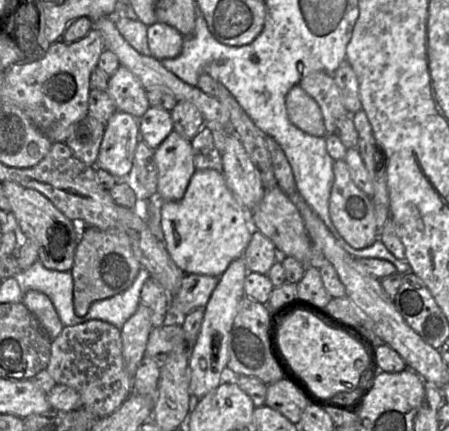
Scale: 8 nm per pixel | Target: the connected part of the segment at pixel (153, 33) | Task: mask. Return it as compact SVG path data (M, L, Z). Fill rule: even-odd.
M156 22L147 28L151 56L158 60L177 57L182 50L183 39L177 29L163 22Z

